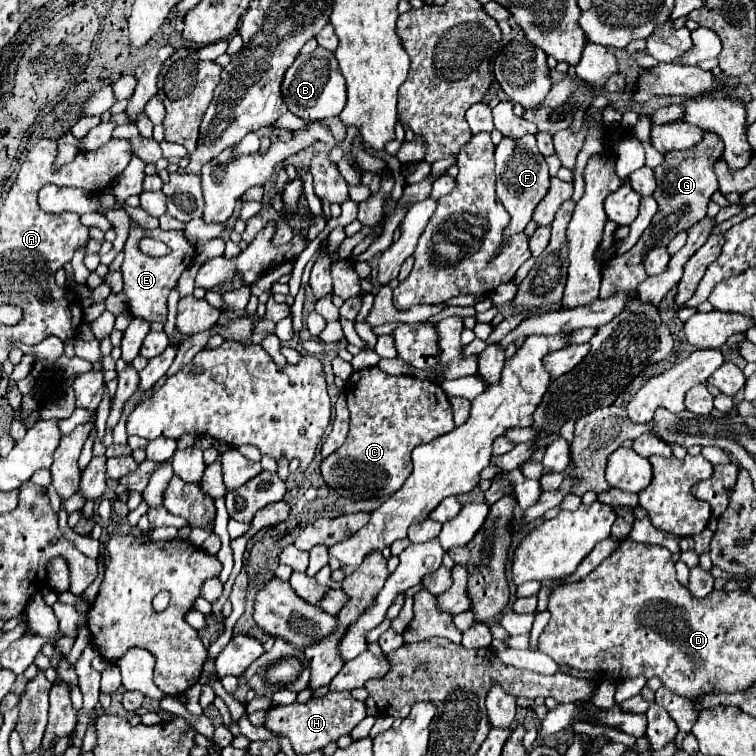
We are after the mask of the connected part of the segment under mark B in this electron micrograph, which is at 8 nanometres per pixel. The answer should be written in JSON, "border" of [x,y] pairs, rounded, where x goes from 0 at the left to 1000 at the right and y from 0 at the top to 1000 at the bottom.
{"border":[[[421,61],[410,71],[397,71],[376,101],[373,124],[376,124],[376,135],[381,138],[381,146],[405,161],[447,153],[450,146],[455,146],[455,135],[458,135],[458,108],[447,93],[442,69],[426,66]]]}

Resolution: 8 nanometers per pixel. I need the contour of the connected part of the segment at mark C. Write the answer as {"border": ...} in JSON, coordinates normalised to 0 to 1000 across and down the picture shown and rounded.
{"border":[[[497,484],[481,487],[460,500],[458,526],[463,542],[460,579],[423,616],[431,640],[458,659],[479,661],[521,653],[545,624],[545,593],[601,566],[593,524],[569,503],[516,497]]]}

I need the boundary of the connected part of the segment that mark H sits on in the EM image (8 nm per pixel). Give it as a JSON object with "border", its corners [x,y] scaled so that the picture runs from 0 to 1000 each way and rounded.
{"border":[[[434,915],[426,923],[410,923],[407,929],[381,931],[381,934],[360,934],[354,937],[349,960],[368,971],[378,974],[392,997],[407,997],[429,989],[437,981],[444,981],[450,974],[466,968],[466,963],[484,950],[484,931],[466,923],[463,915]]]}

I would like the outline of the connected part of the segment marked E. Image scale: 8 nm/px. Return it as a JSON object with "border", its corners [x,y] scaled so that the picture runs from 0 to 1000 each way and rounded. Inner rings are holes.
{"border":[[[172,294],[172,307],[169,317],[164,325],[164,347],[161,347],[161,365],[164,365],[164,389],[169,392],[169,405],[175,418],[185,418],[196,426],[220,426],[220,397],[225,384],[233,378],[238,362],[254,349],[257,344],[257,328],[254,323],[243,315],[243,307],[220,307],[220,304],[193,304],[183,299],[180,294]],[[198,312],[204,317],[212,317],[222,323],[225,336],[217,341],[201,341],[193,339],[183,331],[183,317]]]}

